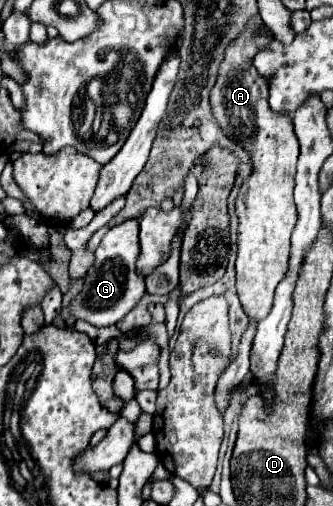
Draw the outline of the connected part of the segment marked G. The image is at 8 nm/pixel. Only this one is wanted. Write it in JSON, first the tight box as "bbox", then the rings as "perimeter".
{"bbox":[72,220,146,326],"perimeter":[[[136,220],[122,222],[104,234],[100,246],[96,248],[96,264],[88,270],[80,296],[76,296],[72,302],[72,314],[76,318],[82,318],[94,326],[110,326],[124,318],[138,304],[138,300],[146,294],[144,278],[136,276],[138,248]]]}

